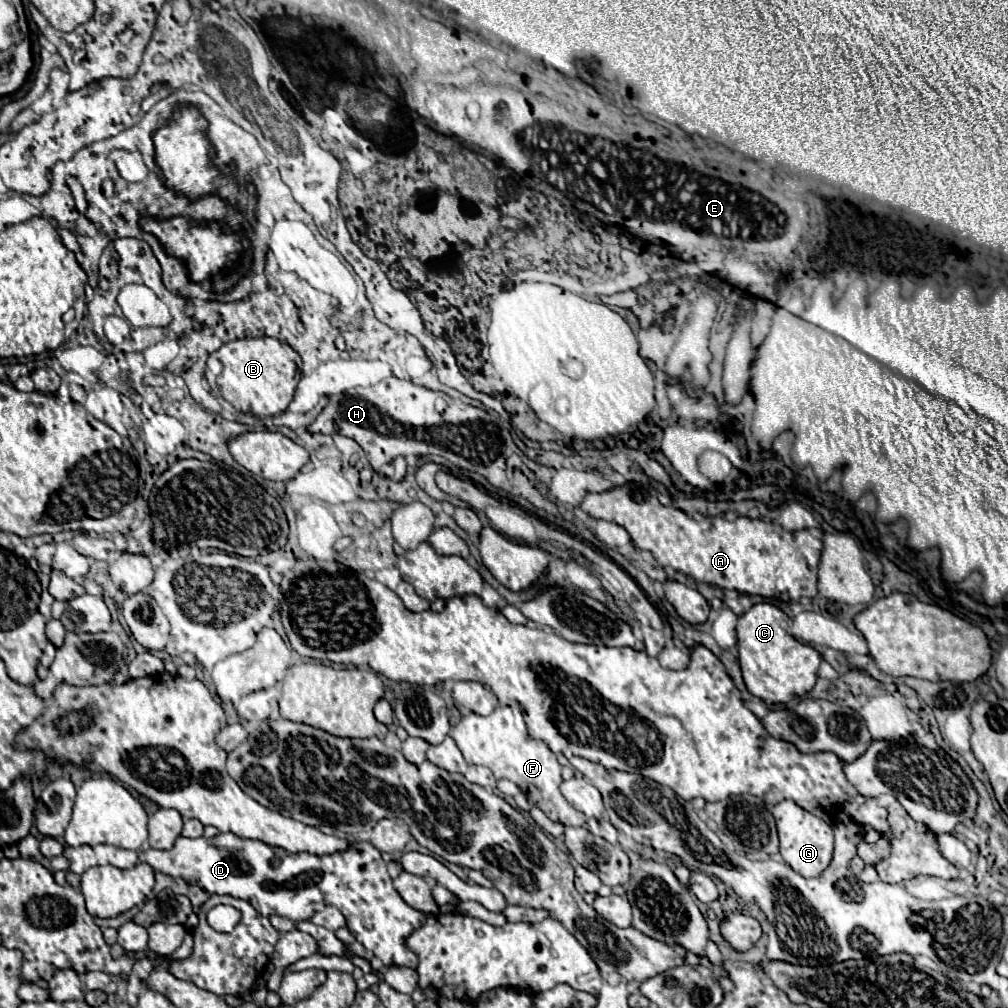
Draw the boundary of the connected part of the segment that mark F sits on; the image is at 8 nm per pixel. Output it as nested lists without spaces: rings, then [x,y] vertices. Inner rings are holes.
[[[499,706],[489,716],[479,714],[465,714],[457,726],[451,730],[453,740],[457,742],[459,750],[463,752],[467,764],[481,764],[487,766],[495,778],[507,778],[515,782],[529,798],[529,802],[541,808],[553,822],[561,822],[565,826],[585,826],[587,818],[577,812],[559,792],[561,784],[561,764],[551,748],[541,740],[529,740],[523,718],[509,708]]]

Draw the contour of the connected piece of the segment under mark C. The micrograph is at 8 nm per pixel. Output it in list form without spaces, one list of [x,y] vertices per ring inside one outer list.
[[[769,602],[751,606],[737,620],[737,648],[743,680],[747,690],[765,704],[787,704],[795,696],[805,696],[817,680],[821,654],[813,646],[795,640],[789,628],[791,618]]]

